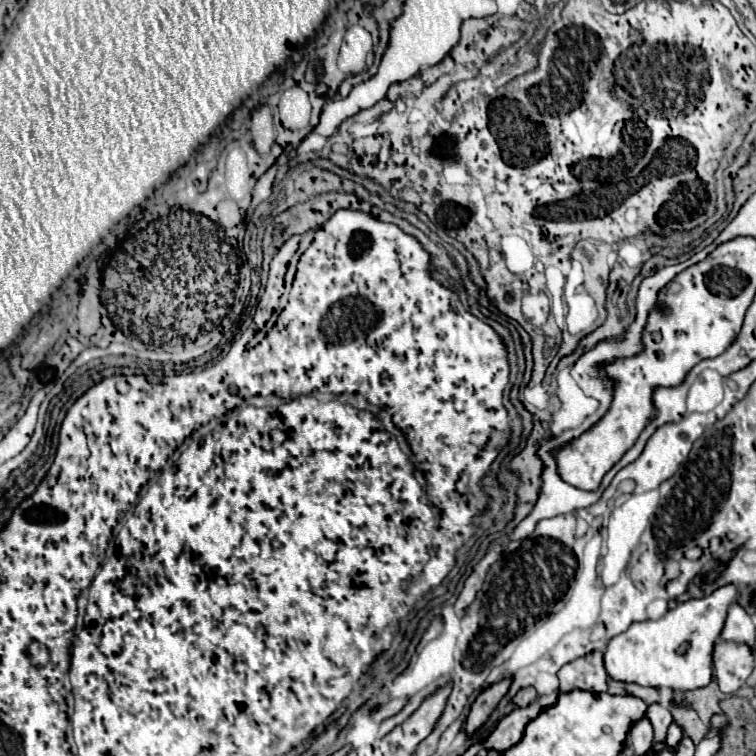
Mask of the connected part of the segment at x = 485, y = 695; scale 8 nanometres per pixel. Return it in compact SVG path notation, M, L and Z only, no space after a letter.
M503 678L503 680L499 680L497 684L493 684L491 688L483 690L483 692L477 696L477 700L473 702L471 712L469 712L469 716L467 716L467 722L465 722L465 734L467 734L469 738L489 720L491 712L493 712L493 710L497 708L497 704L499 704L499 700L507 694L509 684L511 684L511 680Z

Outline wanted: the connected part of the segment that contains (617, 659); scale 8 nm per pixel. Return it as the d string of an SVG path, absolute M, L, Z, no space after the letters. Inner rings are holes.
M723 586L701 600L677 604L657 620L633 622L629 630L611 638L603 652L609 678L651 688L669 688L673 692L689 692L709 686L713 678L713 646L721 638L725 614L735 602L735 594L735 586Z

